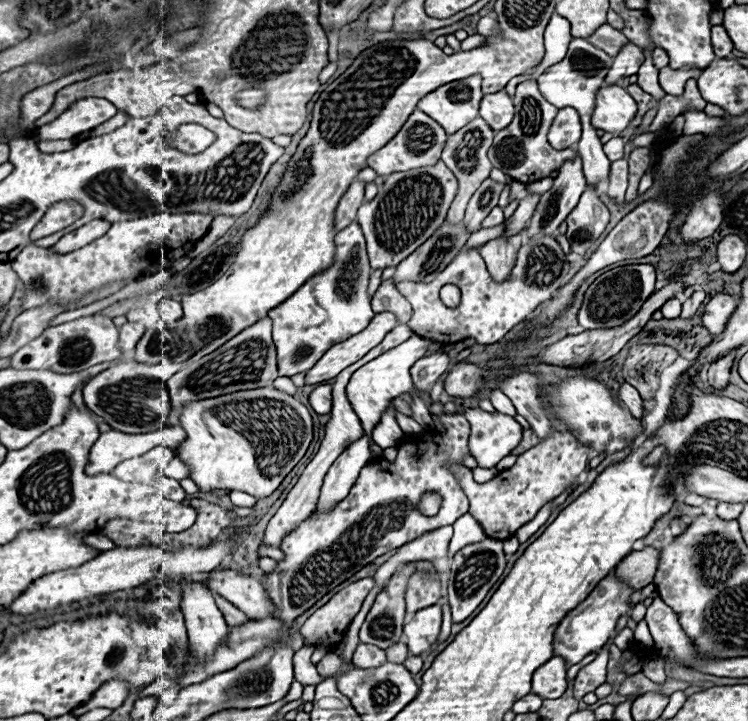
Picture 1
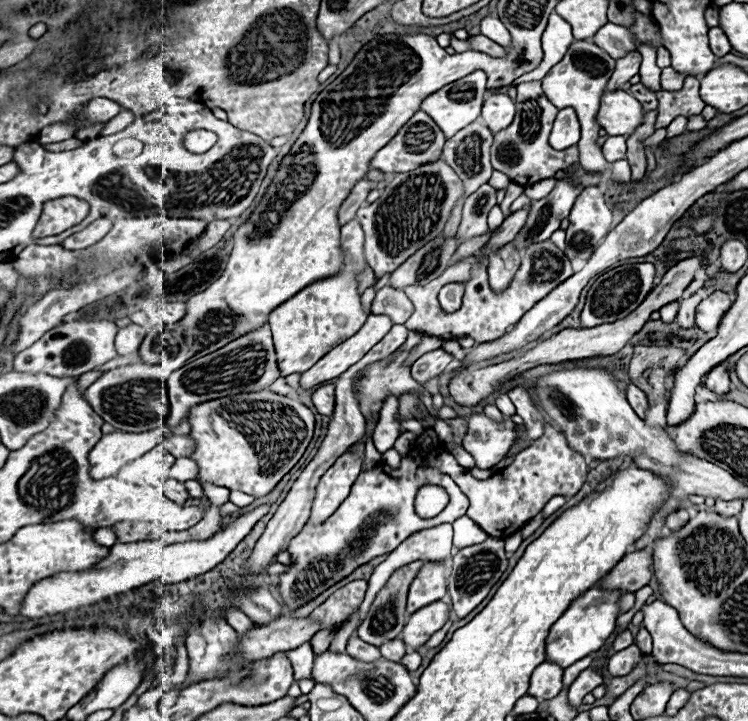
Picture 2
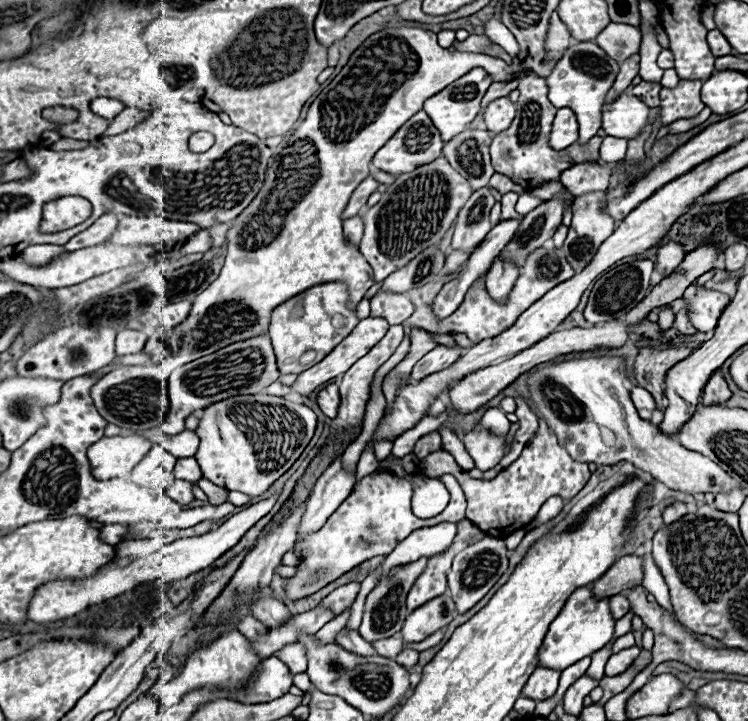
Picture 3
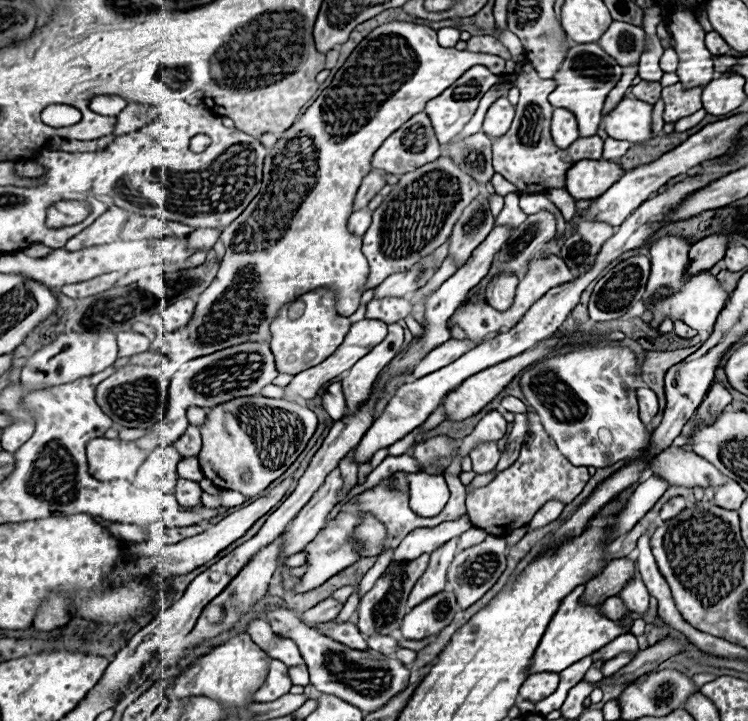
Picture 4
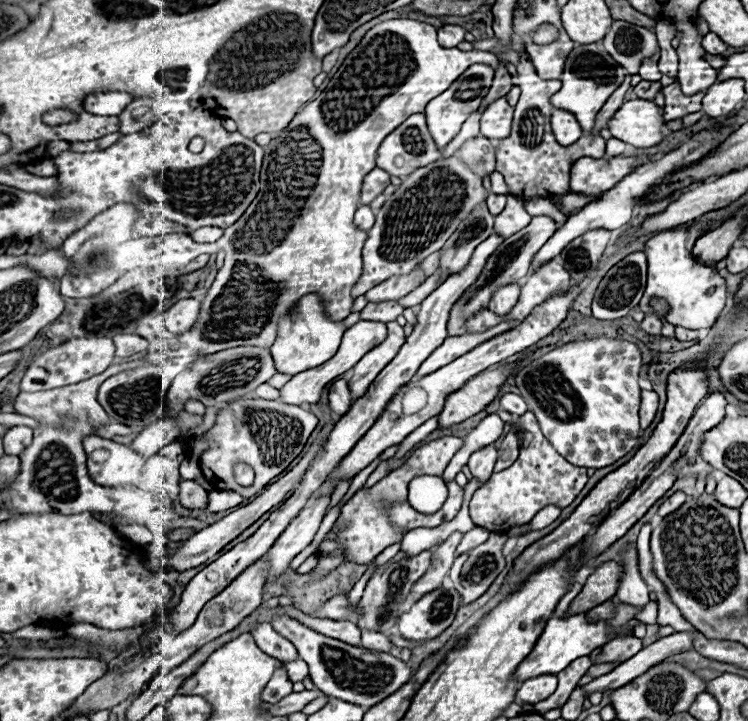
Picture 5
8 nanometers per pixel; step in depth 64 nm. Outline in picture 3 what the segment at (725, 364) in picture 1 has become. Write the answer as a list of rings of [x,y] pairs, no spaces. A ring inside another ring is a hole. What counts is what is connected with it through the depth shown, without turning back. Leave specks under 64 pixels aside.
[[[716,370],[710,376],[708,384],[704,386],[704,404],[724,404],[730,396],[732,396],[732,392],[730,392],[722,372]]]

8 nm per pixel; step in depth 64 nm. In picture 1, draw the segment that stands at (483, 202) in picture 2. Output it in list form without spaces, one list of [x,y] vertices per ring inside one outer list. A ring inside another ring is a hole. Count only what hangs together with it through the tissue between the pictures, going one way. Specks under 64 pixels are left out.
[[[486,178],[480,188],[474,192],[474,196],[470,198],[470,204],[466,208],[466,228],[470,228],[472,232],[480,230],[480,224],[482,220],[490,214],[490,210],[494,206],[498,206],[498,198],[500,198],[500,192],[502,192],[504,184],[500,182],[494,182],[490,178]]]

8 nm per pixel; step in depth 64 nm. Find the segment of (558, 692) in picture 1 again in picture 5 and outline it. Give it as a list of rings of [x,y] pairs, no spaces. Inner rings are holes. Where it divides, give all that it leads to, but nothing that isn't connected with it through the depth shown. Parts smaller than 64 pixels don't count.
[[[542,674],[536,678],[528,678],[516,692],[516,702],[536,704],[546,700],[558,686],[558,678],[554,674]]]

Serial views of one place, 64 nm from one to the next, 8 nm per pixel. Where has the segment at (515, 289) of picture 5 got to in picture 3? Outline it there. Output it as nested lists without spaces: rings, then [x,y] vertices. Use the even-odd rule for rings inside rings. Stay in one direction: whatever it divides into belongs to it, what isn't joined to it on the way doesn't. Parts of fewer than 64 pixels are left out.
[[[496,258],[490,266],[490,270],[486,272],[486,288],[488,288],[488,294],[498,300],[498,302],[504,302],[518,278],[518,270],[520,266],[510,262],[510,260],[500,260]]]

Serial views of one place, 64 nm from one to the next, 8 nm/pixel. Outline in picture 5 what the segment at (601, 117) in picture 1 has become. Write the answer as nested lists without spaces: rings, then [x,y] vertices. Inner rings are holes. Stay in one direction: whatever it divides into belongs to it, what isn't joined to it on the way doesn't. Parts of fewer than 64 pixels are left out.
[[[626,100],[610,118],[608,130],[614,138],[636,148],[650,148],[662,142],[664,118],[650,100]]]

